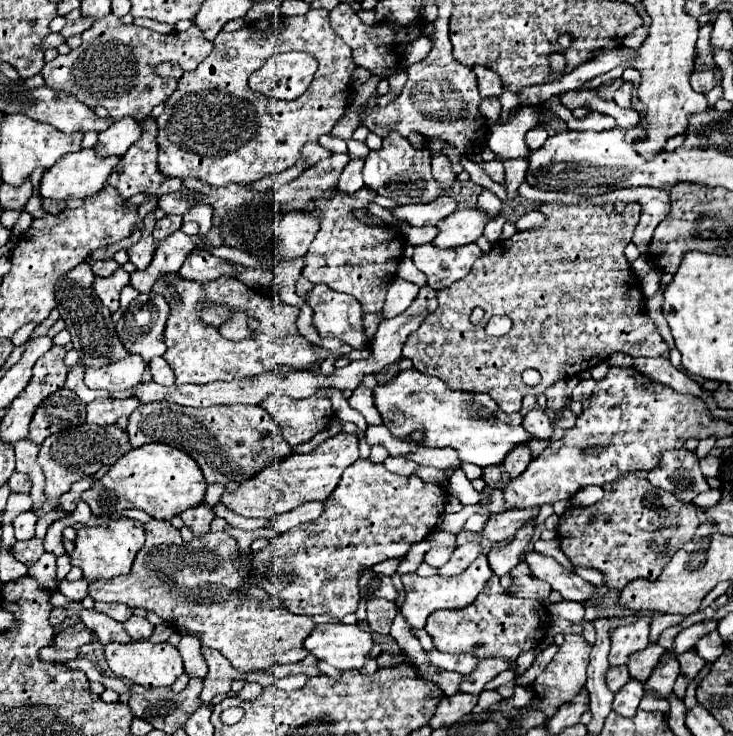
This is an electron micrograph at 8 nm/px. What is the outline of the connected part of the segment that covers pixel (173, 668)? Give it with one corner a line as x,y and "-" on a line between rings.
134,641
128,645
108,643
106,645
106,663
116,677
128,679
128,681
138,683
146,689
170,687
184,673
182,657
180,657
178,649
172,647
170,643
158,643
158,645
154,645
150,641

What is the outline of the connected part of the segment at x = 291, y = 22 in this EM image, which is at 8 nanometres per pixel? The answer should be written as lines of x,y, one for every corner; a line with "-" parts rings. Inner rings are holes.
310,9
302,17
276,15
266,21
250,23
236,33
220,31
220,35
216,35
214,39
212,53
198,65
196,71
182,71
174,63
162,63
162,67
154,69
154,73
158,73
160,77
174,77
178,81
178,89
166,99
166,109
156,119
160,171
164,175
180,179
196,175
210,187
228,183
252,183
266,175
282,173
298,161
304,143
318,141
320,135
328,135
336,121
344,115
352,99
350,75
354,69
356,65
352,63
352,49
344,41
336,39
336,35
332,35
326,9
-
282,51
308,51
318,57
316,79
310,83
306,93
294,101
278,101
248,87
248,77
256,69
260,69
266,59

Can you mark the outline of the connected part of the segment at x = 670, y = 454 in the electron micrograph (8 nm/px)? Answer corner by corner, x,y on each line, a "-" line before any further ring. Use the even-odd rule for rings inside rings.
680,447
680,449
668,449
664,453
660,453
660,461
658,465
648,471
648,481
654,485
654,487
660,487
660,489
666,489
666,491
672,491
678,499
682,501
692,501
698,493
702,491
708,491
708,483
698,467
698,457
696,457
696,451
688,451
686,447

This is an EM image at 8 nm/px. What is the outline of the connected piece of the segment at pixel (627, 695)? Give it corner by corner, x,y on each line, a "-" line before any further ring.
630,679
624,687
624,691
618,691
614,695
614,703
612,703
612,709
620,715
620,717
630,717
636,713
638,709
638,703
644,695
644,685
636,679

